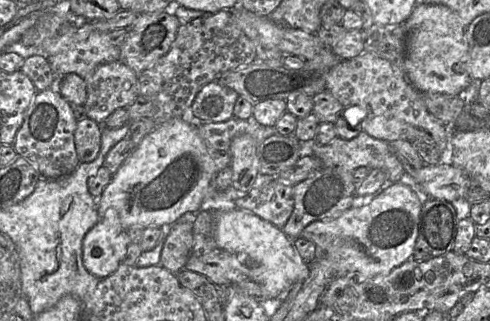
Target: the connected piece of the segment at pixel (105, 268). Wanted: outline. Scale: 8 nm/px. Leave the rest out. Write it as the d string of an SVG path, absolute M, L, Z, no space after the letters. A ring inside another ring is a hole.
M109 208L83 239L85 269L99 279L110 276L123 262L129 244L128 232L121 225L117 211Z

